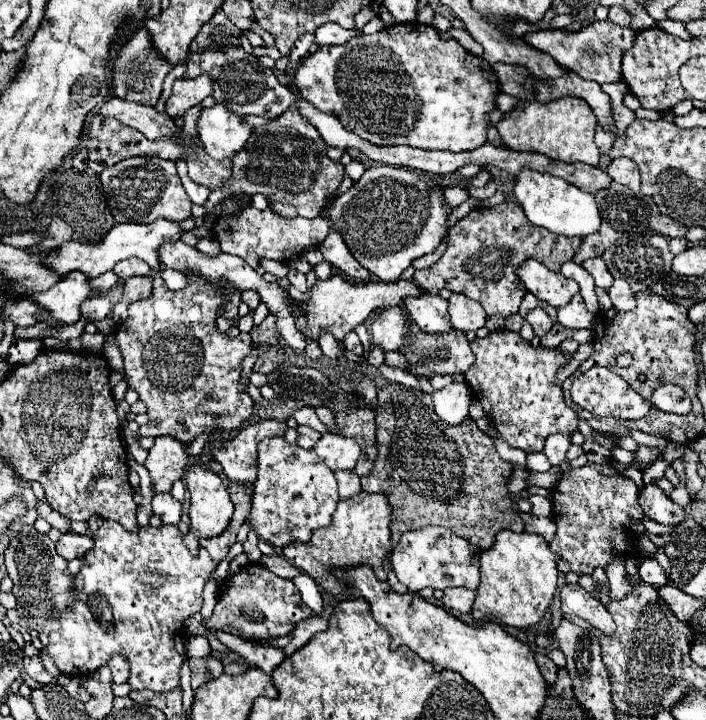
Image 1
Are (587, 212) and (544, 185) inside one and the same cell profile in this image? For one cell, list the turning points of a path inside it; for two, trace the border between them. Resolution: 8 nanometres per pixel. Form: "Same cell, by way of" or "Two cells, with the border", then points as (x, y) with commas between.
Same cell, by way of (557, 194)

